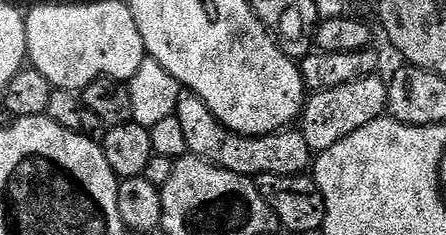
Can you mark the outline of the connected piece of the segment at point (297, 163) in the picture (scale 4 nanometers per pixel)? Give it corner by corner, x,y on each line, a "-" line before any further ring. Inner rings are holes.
181,92
177,103
175,117
182,123
185,131
188,153
205,157
214,165
221,165
235,173
243,173
245,177
255,178
261,173
282,173
285,175
300,175
304,169
313,164
314,154
303,132
289,127
283,131
267,133
264,137
246,137
228,129
219,118
212,113
212,108
202,100
197,93

